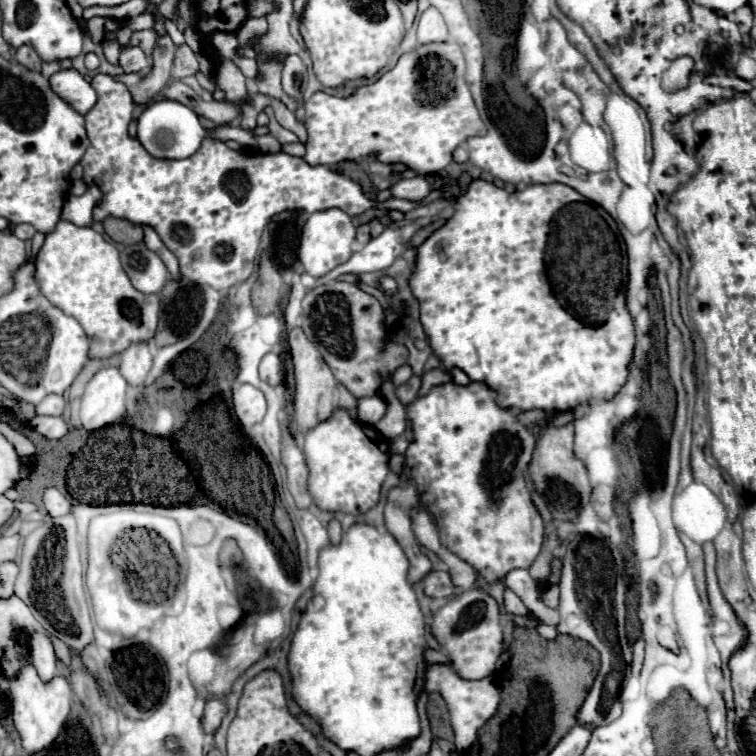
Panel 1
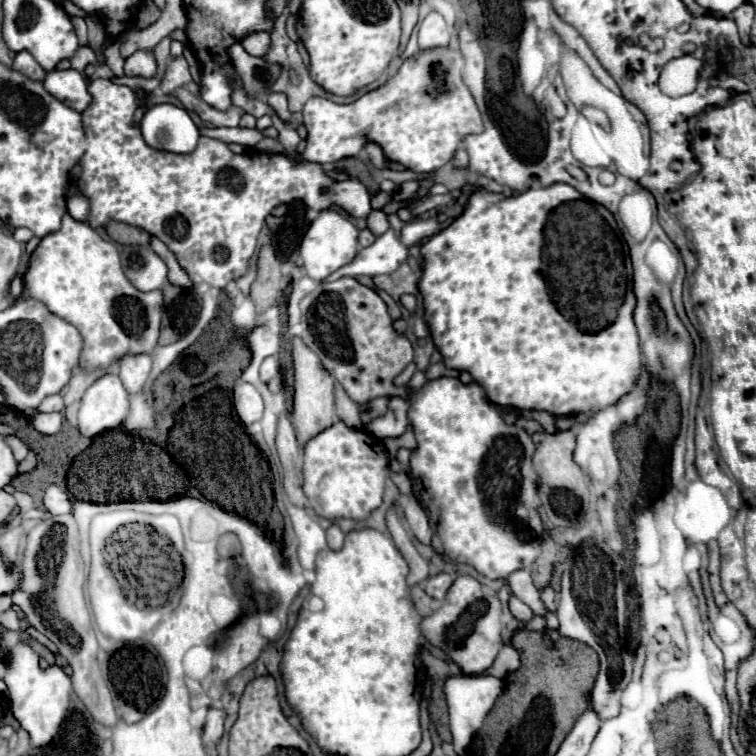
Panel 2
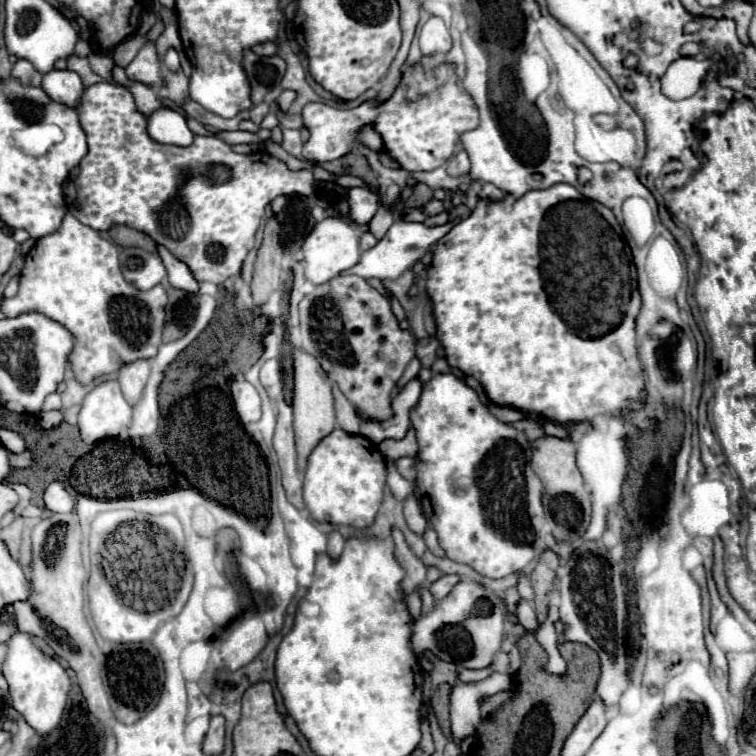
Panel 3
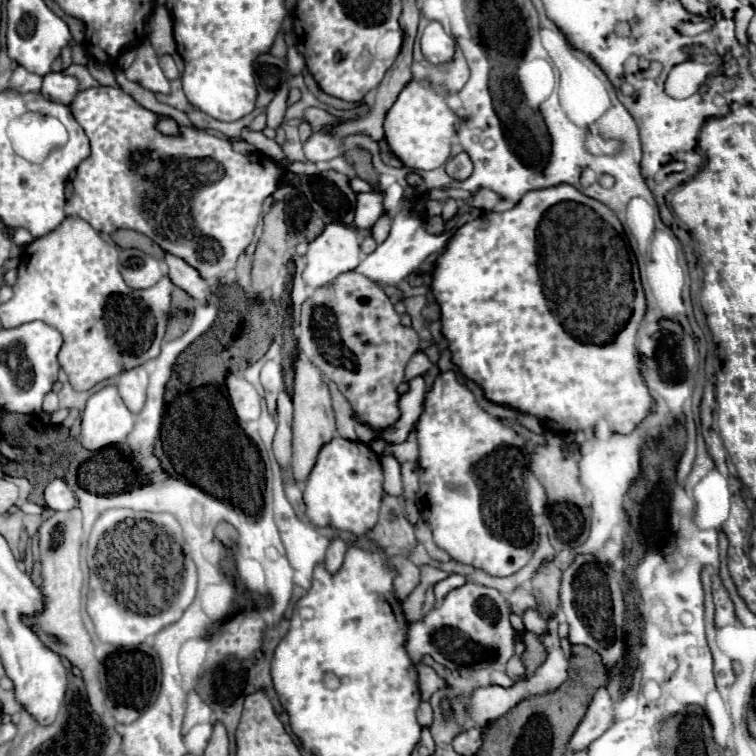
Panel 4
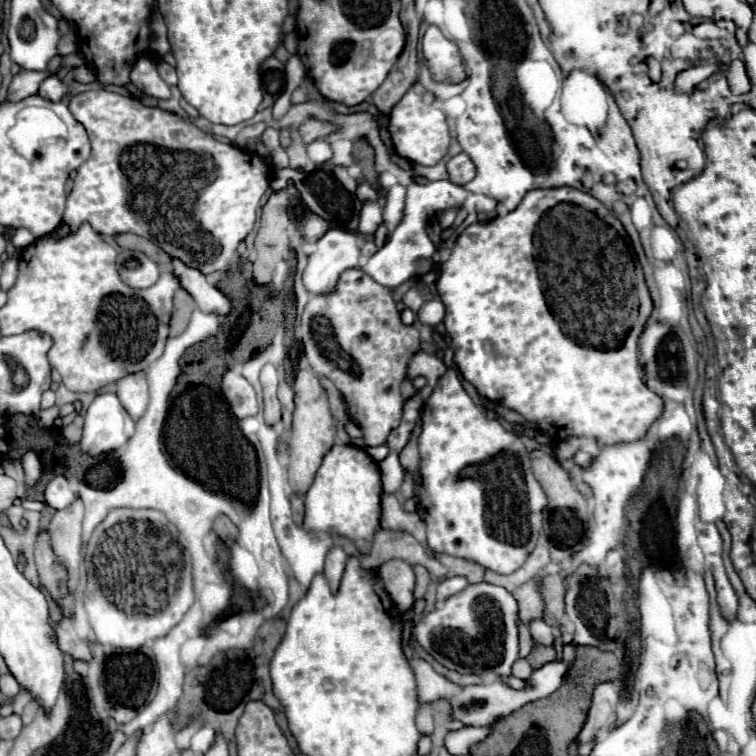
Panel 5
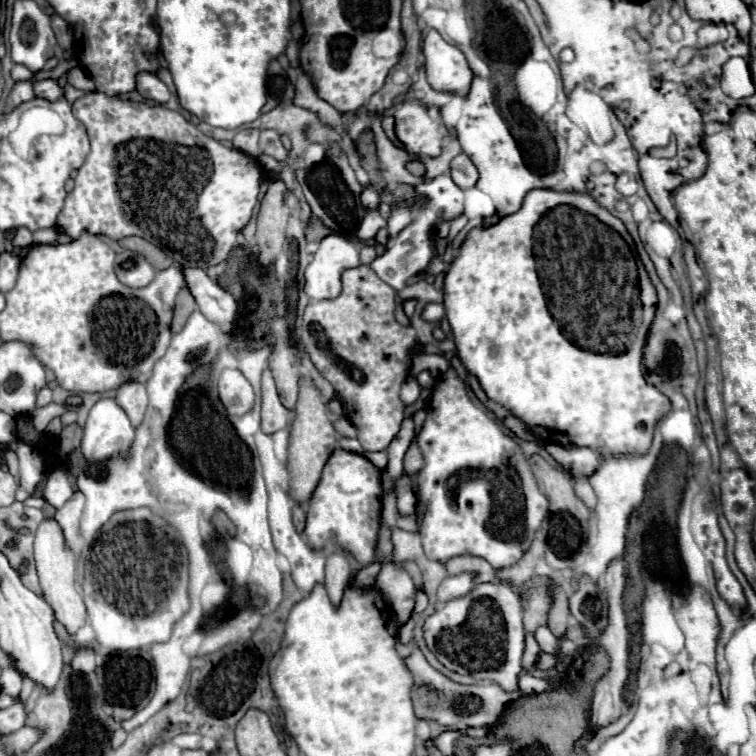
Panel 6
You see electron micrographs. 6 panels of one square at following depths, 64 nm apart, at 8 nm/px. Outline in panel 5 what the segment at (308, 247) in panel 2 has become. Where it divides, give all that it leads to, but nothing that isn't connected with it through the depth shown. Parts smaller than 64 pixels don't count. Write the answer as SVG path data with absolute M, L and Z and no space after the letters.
M330 228L318 242L316 250L308 256L304 270L304 286L314 292L332 292L338 276L348 268L360 266L360 240L358 234Z

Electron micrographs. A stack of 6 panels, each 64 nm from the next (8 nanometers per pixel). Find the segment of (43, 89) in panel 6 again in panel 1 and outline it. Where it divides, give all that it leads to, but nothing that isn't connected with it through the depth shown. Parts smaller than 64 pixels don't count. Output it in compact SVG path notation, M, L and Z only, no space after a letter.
M74 68L52 74L50 84L52 84L52 90L80 114L90 112L98 100L92 84Z

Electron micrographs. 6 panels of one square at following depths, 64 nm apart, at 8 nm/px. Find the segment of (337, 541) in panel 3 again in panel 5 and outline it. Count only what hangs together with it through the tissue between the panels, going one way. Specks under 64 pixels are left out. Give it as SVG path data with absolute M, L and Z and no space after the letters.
M332 546L328 556L326 556L326 566L324 566L324 576L328 578L330 582L330 588L336 592L338 584L340 584L340 576L344 572L344 566L346 566L346 552L340 548L340 546Z

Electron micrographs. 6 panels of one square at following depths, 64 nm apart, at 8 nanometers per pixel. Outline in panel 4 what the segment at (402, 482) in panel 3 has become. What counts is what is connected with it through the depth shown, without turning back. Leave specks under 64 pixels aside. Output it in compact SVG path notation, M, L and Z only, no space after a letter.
M382 462L384 468L384 490L392 496L402 496L404 486L400 478L400 464L398 462Z

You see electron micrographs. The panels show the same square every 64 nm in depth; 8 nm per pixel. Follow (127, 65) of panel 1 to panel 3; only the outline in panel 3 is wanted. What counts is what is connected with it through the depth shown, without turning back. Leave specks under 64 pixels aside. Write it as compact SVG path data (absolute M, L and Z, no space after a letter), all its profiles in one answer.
M146 44L136 58L126 66L126 76L130 80L142 82L146 86L154 86L162 82L162 74L160 74L160 60L156 56L156 48L154 44Z

